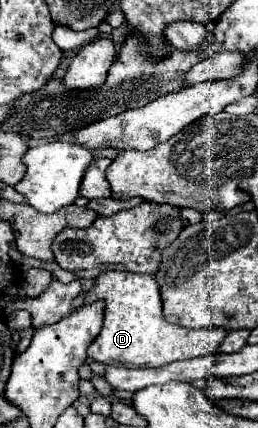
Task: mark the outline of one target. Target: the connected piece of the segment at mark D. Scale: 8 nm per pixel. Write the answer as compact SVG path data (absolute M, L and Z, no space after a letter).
M107 271L95 279L95 285L85 293L83 303L105 301L105 323L87 355L103 365L115 367L161 367L173 361L203 357L215 353L225 339L223 329L183 329L171 325L161 313L161 295L153 275Z

